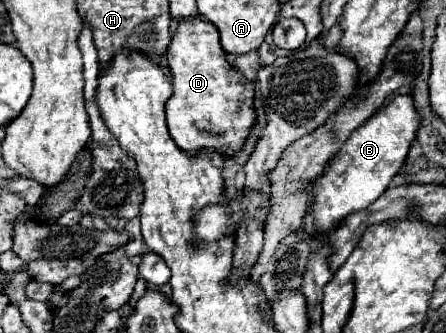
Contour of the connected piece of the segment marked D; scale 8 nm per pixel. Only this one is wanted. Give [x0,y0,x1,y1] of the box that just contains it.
[167,17,257,157]

